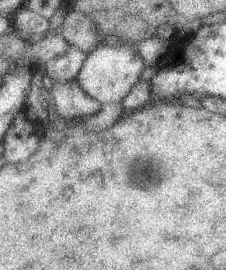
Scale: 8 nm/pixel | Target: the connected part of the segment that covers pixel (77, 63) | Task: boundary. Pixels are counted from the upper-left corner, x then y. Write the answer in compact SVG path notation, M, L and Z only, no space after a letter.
M73 46L73 49L67 55L61 55L57 59L49 60L45 65L45 72L56 82L69 83L78 79L81 70L85 67L90 53L83 51L79 46Z

